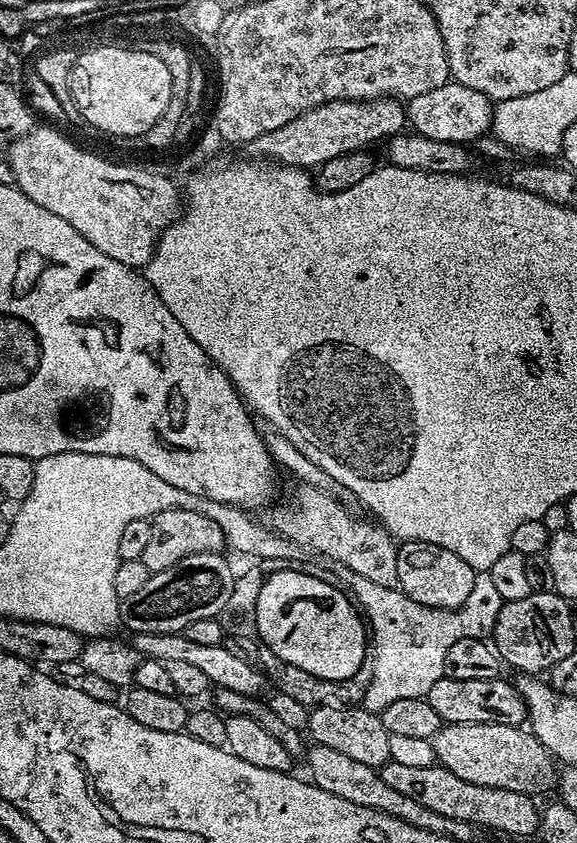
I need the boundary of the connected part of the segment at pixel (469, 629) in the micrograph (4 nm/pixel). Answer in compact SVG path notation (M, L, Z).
M338 566L336 572L350 588L351 597L365 616L371 639L372 636L374 638L374 659L371 663L373 678L365 693L362 706L377 714L383 712L386 706L398 702L399 699L427 697L430 687L434 686L444 675L446 653L450 647L454 646L459 639L474 637L483 639L491 635L503 604L501 595L495 588L494 580L488 572L477 573L470 597L462 607L457 609L423 606L422 603L414 602L397 587L378 586L370 578L363 578L362 575L346 567Z

